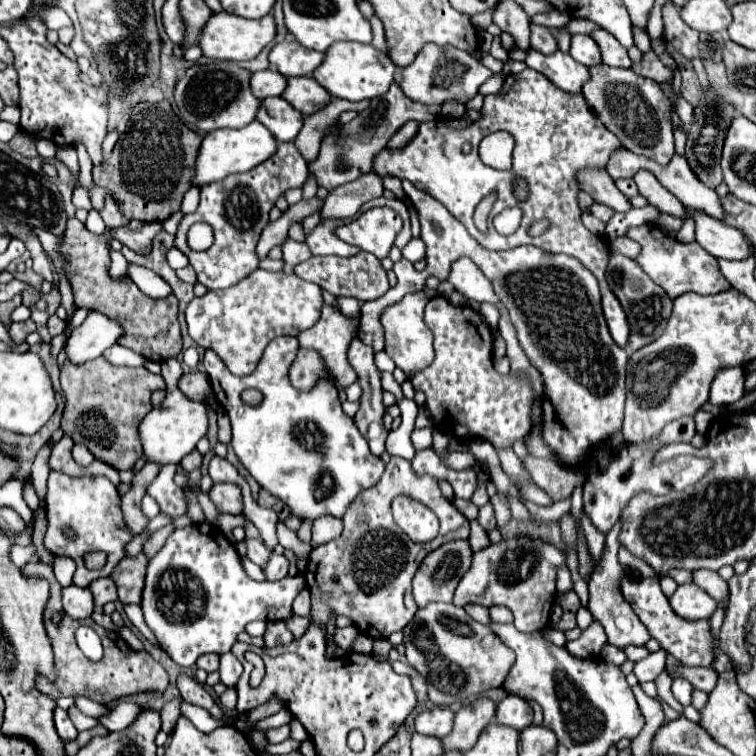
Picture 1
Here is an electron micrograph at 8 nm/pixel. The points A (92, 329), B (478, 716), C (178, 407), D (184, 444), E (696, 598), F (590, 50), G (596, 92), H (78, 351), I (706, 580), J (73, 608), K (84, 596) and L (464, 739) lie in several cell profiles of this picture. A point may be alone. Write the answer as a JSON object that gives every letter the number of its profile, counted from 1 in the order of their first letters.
{"A":1,"B":2,"C":3,"D":3,"E":4,"F":5,"G":6,"H":1,"I":7,"J":8,"K":8,"L":2}

